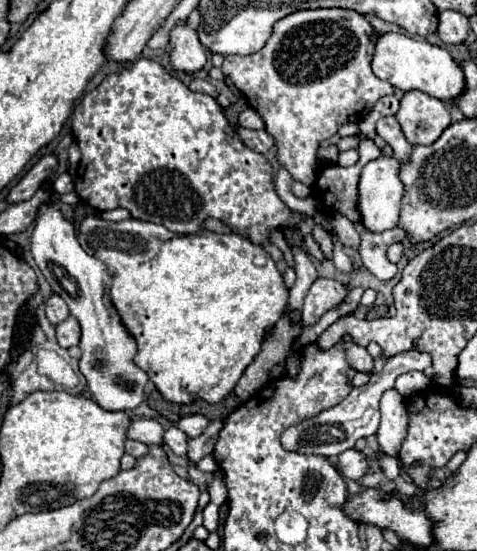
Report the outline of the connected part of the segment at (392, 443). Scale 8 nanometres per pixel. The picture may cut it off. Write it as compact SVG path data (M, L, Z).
M394 390L392 398L382 398L380 414L382 414L382 420L380 420L380 428L376 432L378 444L380 444L382 452L386 452L388 456L396 456L400 450L400 444L406 436L406 426L408 426L404 396L400 396Z

